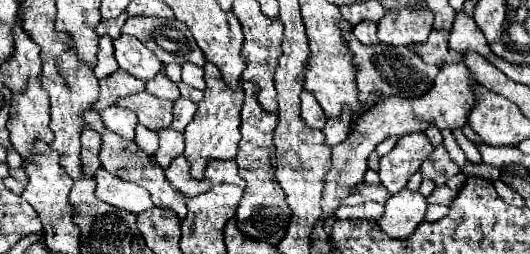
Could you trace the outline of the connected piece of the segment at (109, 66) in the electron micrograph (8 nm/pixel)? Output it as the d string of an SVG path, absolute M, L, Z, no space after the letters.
M109 37L99 39L99 55L97 57L99 57L99 63L93 69L97 79L105 79L105 77L109 77L111 73L115 73L119 69L117 61L113 57L113 41Z

